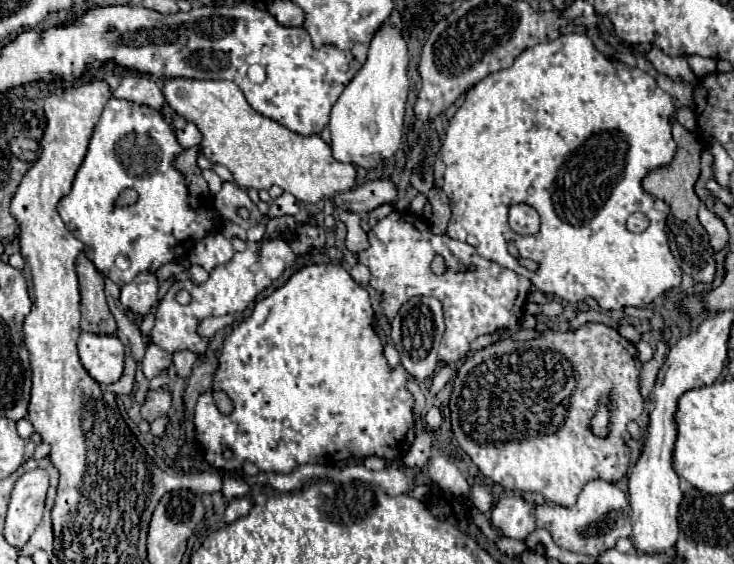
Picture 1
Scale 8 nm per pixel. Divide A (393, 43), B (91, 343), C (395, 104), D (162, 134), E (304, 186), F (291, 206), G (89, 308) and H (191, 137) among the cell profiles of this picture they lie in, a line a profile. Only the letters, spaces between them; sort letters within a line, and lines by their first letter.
A C
B
D
E
F
G
H

